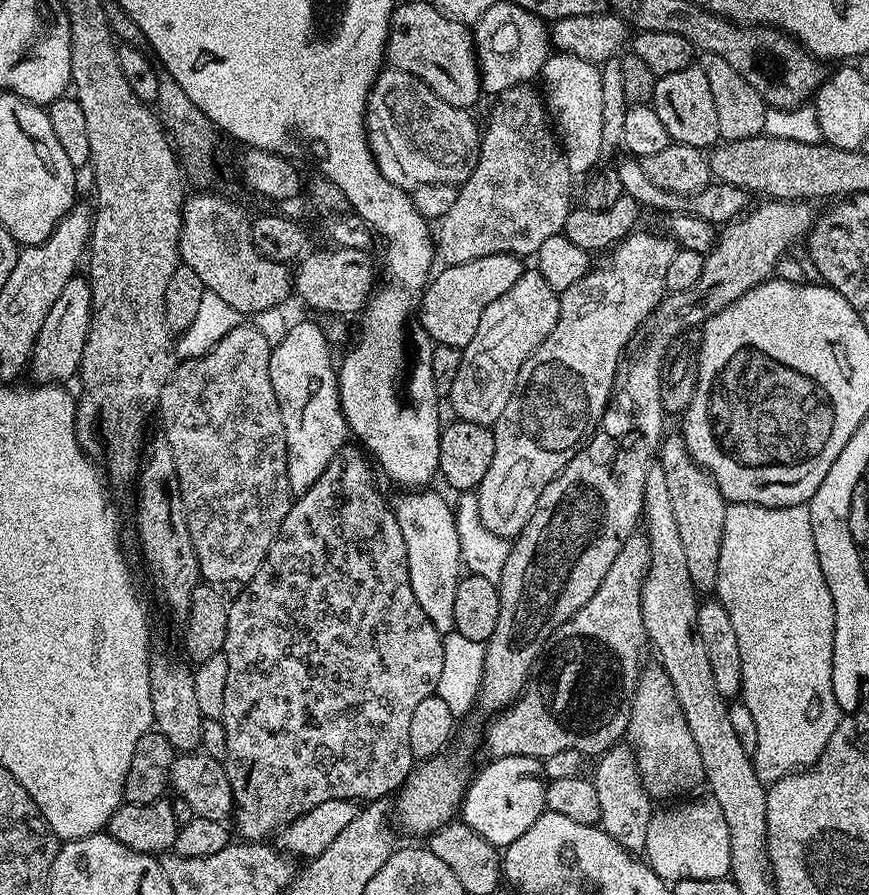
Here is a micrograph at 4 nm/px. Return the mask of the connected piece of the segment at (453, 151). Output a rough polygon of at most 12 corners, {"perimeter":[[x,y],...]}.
{"perimeter":[[388,66],[368,95],[409,185],[459,186],[480,160],[467,108]]}

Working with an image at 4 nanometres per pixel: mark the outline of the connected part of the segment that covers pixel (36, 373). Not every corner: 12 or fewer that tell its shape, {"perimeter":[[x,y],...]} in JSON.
{"perimeter":[[75,275],[38,330],[30,373],[37,385],[77,375],[91,283]]}

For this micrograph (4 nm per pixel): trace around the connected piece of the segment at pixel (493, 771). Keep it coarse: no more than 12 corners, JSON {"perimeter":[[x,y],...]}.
{"perimeter":[[535,756],[489,759],[462,820],[503,850],[546,810]]}

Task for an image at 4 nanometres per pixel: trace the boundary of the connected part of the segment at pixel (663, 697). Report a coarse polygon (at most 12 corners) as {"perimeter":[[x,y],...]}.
{"perimeter":[[664,668],[641,671],[626,740],[653,801],[705,783]]}

